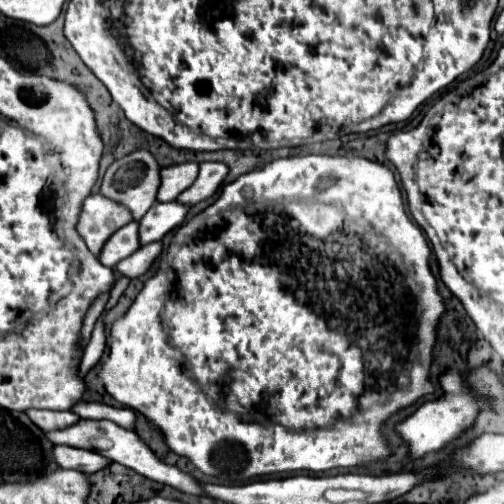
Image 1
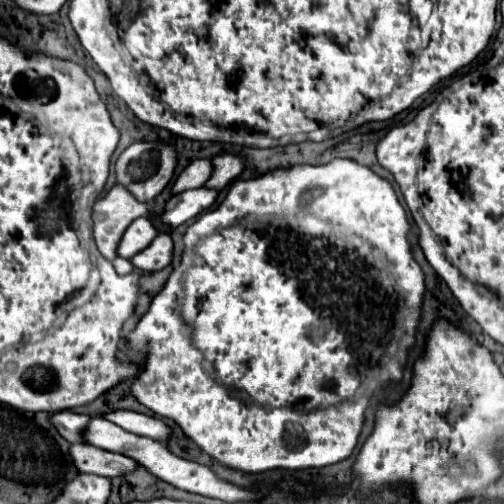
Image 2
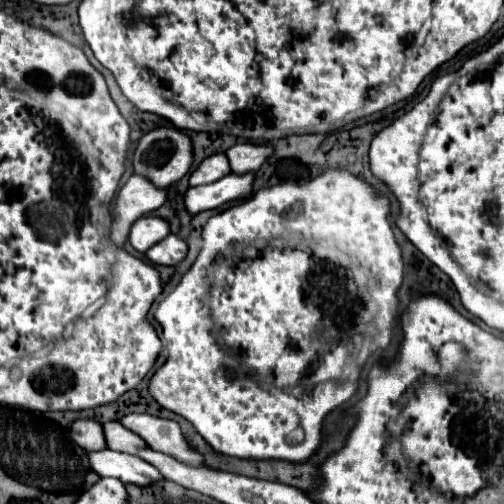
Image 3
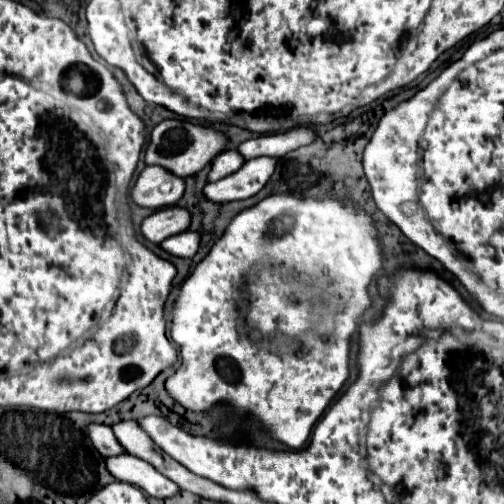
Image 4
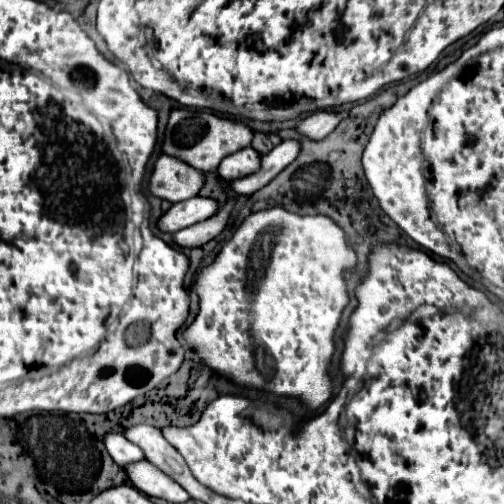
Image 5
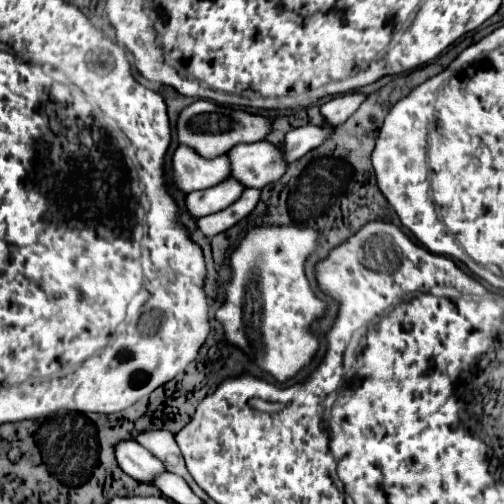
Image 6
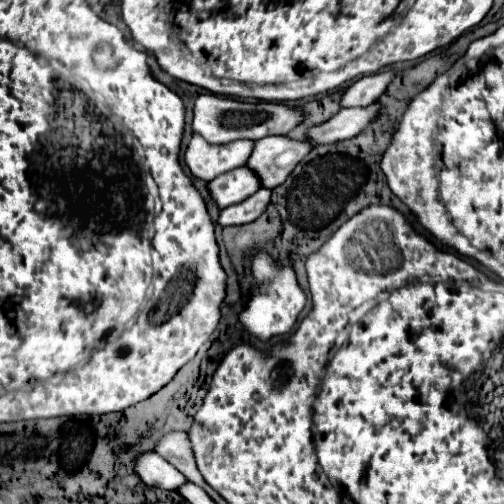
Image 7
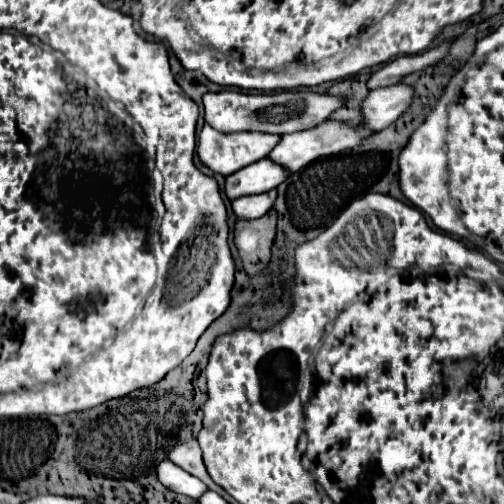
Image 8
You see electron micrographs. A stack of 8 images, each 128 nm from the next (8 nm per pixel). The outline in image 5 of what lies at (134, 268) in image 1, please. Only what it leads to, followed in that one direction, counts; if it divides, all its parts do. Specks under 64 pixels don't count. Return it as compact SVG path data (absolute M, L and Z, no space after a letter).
M226 202L226 204L220 208L218 214L214 214L212 218L208 218L208 220L204 220L204 222L198 222L198 224L194 224L194 226L188 226L188 228L176 232L176 234L172 236L172 240L174 240L178 246L182 246L182 248L200 248L200 246L204 246L206 242L210 242L214 236L218 236L218 234L224 230L226 220L228 220L228 214L230 214L230 210L232 210L232 204L234 204L234 202Z

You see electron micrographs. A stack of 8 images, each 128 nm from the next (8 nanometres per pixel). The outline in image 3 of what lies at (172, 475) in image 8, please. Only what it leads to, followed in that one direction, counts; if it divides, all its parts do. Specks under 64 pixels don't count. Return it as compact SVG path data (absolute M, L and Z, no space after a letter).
M78 418L70 424L70 438L84 450L104 450L106 440L102 432L102 424L90 418Z

